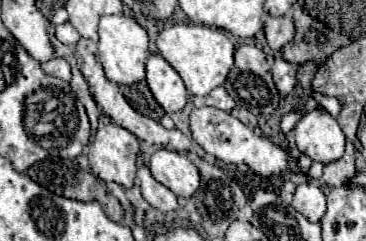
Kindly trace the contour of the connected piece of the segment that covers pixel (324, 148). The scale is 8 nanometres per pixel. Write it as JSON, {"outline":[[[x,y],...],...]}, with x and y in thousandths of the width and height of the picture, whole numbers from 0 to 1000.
{"outline":[[[844,456],[806,523],[811,614],[861,672],[899,680],[937,647],[943,556],[921,498],[883,456]]]}

